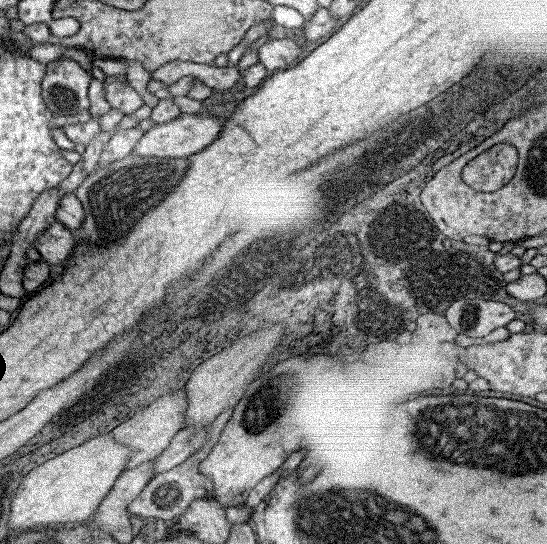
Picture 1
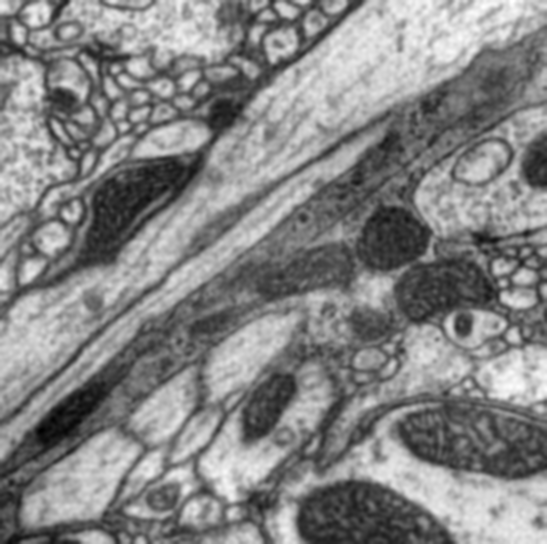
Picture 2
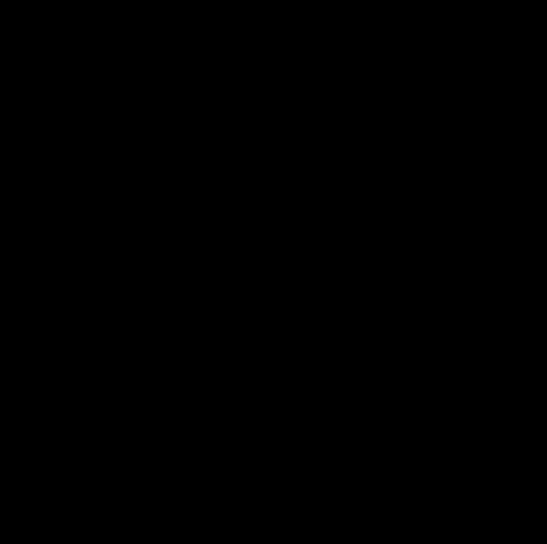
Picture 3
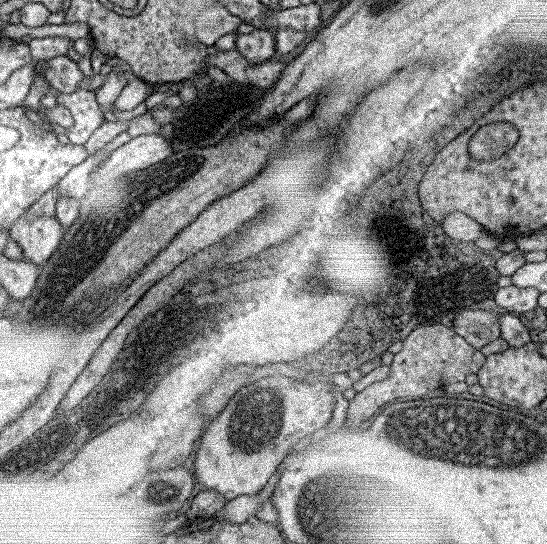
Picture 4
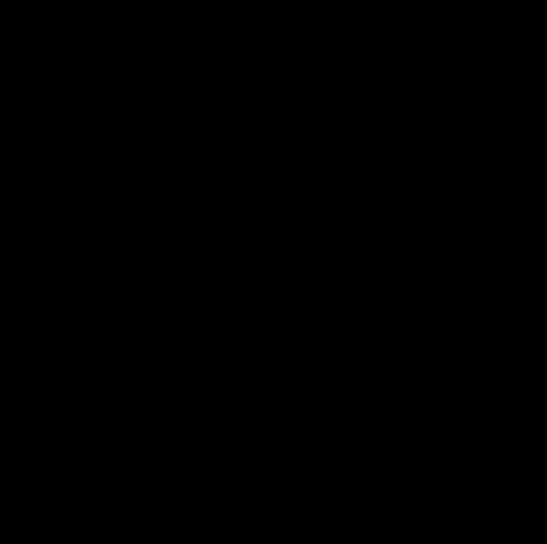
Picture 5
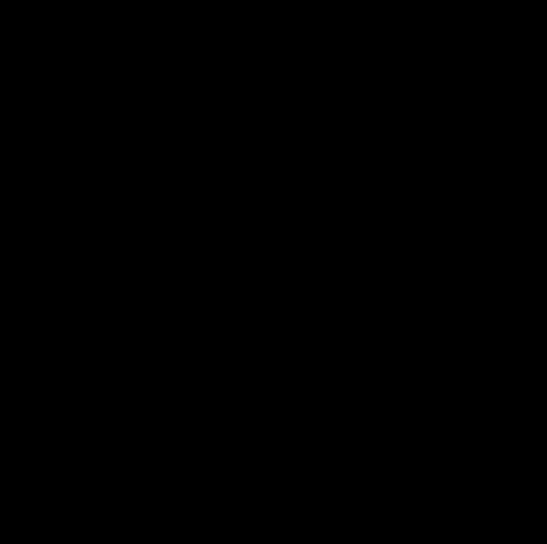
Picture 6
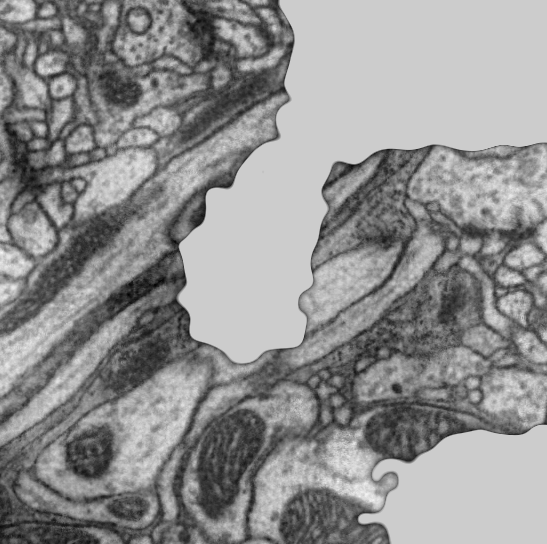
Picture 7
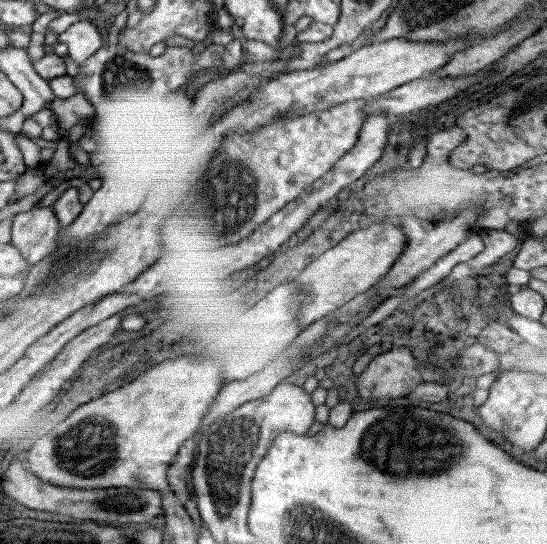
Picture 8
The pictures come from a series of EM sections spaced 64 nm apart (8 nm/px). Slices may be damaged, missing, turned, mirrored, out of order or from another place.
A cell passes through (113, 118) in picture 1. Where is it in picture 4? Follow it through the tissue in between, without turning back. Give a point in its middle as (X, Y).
(138, 90)

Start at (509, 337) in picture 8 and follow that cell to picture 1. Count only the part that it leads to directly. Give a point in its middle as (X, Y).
(474, 318)

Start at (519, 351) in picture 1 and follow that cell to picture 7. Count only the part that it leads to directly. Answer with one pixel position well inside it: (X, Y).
(520, 399)

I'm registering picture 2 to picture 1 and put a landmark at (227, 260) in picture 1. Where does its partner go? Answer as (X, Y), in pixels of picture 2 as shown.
(225, 257)

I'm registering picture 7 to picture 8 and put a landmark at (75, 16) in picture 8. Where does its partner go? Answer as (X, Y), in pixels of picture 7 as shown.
(71, 15)

